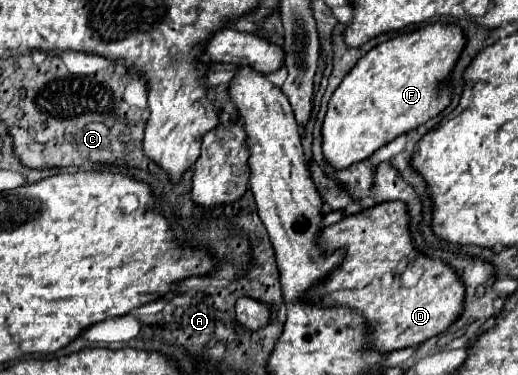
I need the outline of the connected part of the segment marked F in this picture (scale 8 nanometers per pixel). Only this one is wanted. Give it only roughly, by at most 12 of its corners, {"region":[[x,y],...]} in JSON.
{"region":[[427,24],[371,48],[333,92],[335,170],[438,116],[465,38]]}

